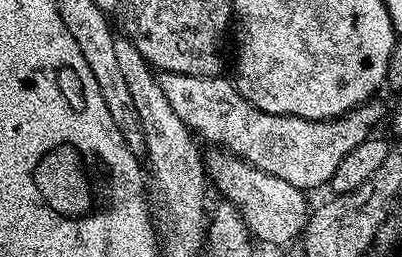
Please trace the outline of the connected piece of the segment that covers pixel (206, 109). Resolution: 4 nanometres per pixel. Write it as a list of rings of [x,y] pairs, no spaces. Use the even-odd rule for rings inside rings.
[[[163,72],[158,79],[165,100],[169,100],[173,112],[181,116],[192,134],[200,139],[208,138],[211,144],[253,164],[253,168],[269,172],[269,176],[277,176],[285,180],[285,184],[293,184],[304,192],[312,192],[318,186],[326,187],[333,172],[337,172],[337,164],[341,164],[357,144],[372,137],[375,125],[385,118],[379,100],[365,101],[339,118],[305,120],[301,116],[261,112],[261,108],[249,104],[249,100],[241,96],[234,81],[227,79],[226,82],[223,76],[202,78]]]

